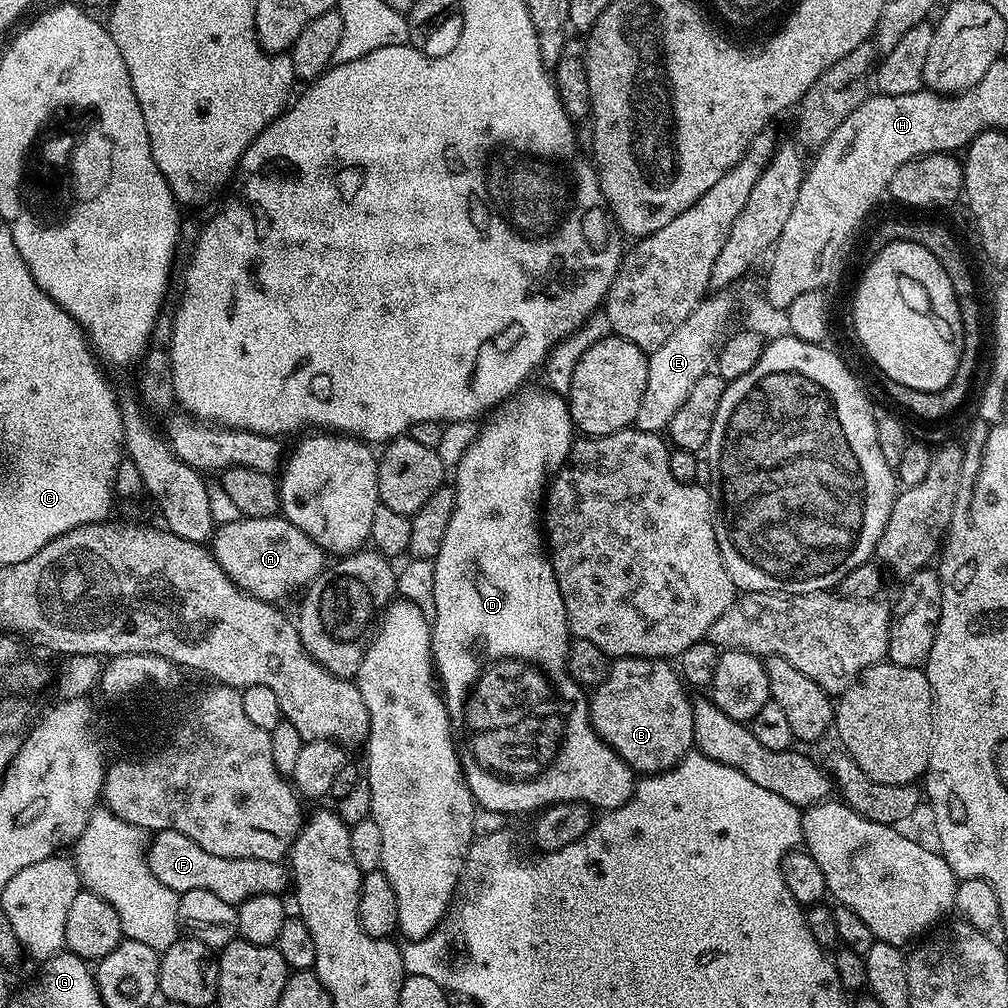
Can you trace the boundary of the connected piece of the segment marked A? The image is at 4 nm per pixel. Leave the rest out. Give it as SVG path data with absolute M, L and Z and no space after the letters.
M280 514L266 518L240 517L234 522L219 525L210 541L210 551L225 574L239 589L254 598L269 602L280 602L283 596L290 595L295 588L303 589L326 567L324 549L318 547L309 536L302 534L302 530L298 530L298 526L294 526Z

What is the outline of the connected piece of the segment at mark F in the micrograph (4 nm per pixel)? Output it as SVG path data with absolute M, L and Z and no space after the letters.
M178 830L155 833L147 845L146 855L150 874L177 894L186 890L210 890L222 902L238 906L260 892L280 896L290 888L290 872L283 863L266 862L262 858L222 858L202 850L198 842L186 838L186 834L178 834Z

